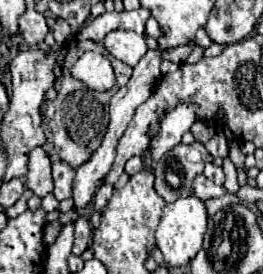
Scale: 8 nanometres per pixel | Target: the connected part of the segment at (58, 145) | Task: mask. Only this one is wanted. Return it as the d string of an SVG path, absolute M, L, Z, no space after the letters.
M72 48L62 62L60 78L54 80L54 84L46 92L46 98L44 98L44 104L42 104L42 122L44 122L44 128L46 128L46 132L44 132L46 140L54 146L58 156L62 160L66 160L66 164L70 164L72 168L82 166L90 158L90 150L96 150L98 144L102 142L102 136L106 132L106 124L110 120L108 102L116 94L118 86L124 86L132 76L132 68L128 64L110 56L110 64L112 64L114 72L118 72L118 84L114 88L106 90L106 92L96 92L96 90L86 88L82 82L78 82L70 76L70 68L76 60L78 60L78 50Z

